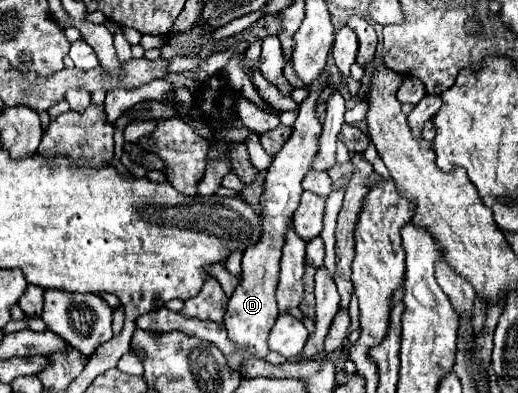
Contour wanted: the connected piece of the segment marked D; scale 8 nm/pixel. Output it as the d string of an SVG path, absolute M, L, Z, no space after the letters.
M321 72L317 80L311 82L307 88L309 94L307 98L299 104L299 116L293 124L293 132L289 140L283 144L283 148L275 154L267 178L265 178L265 192L261 196L261 206L263 206L263 236L261 240L247 248L243 252L243 272L241 272L241 282L235 288L235 292L229 298L229 308L225 314L225 326L229 330L231 342L237 346L237 352L227 358L227 364L231 372L241 370L241 360L247 360L251 356L255 358L265 358L269 354L267 348L267 336L269 328L275 324L279 316L277 300L275 300L275 290L279 282L279 260L281 260L281 248L285 240L285 232L289 228L289 218L293 216L295 208L299 206L299 198L303 194L301 180L305 174L311 170L311 160L315 158L317 146L319 146L319 134L321 134L321 122L315 116L315 108L319 104L319 96L323 88L329 84L329 74Z

